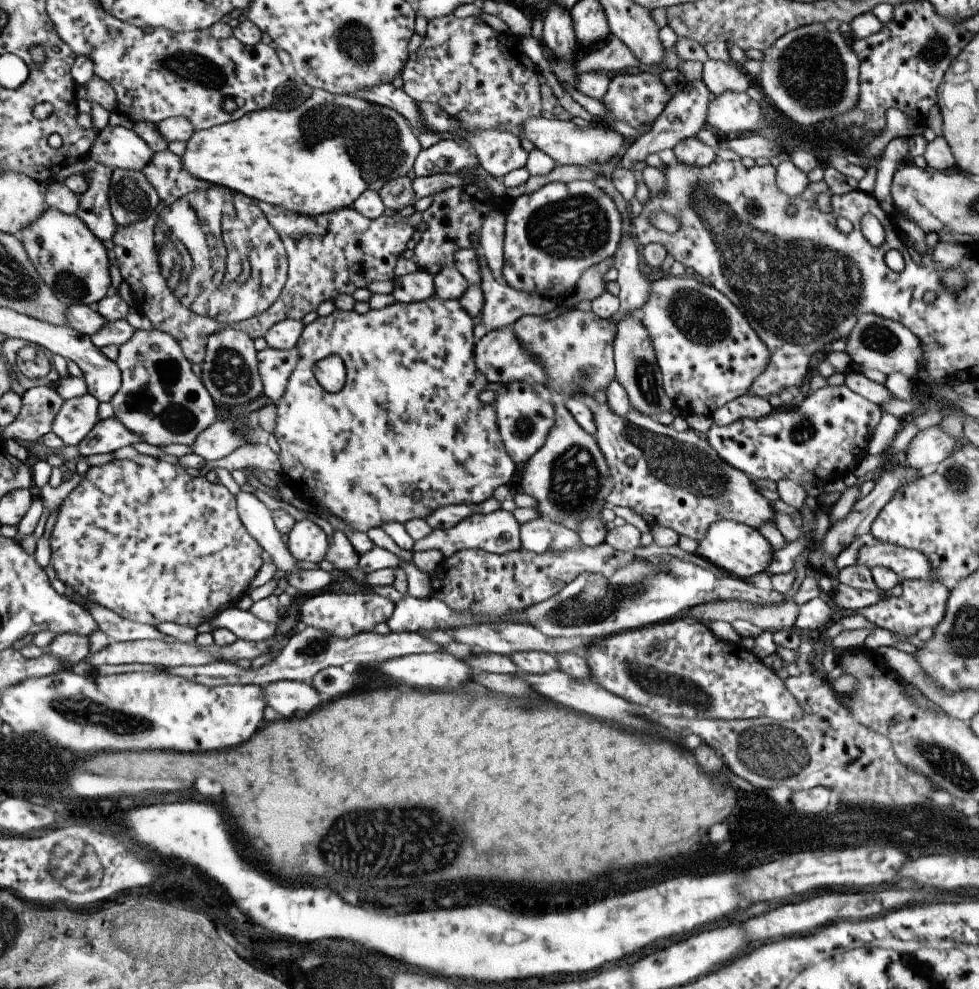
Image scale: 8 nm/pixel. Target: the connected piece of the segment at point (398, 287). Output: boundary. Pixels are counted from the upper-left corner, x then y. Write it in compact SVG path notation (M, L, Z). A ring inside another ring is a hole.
M424 270L395 276L393 283L394 291L391 294L398 303L422 302L436 295L433 276Z

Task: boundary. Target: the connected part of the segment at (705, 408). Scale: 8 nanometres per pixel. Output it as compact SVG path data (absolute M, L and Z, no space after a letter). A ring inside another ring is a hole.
M684 274L652 281L650 296L639 309L638 316L650 334L656 362L663 376L663 388L684 418L691 414L712 417L718 408L748 393L752 382L768 366L770 352L746 317L722 292L700 278Z

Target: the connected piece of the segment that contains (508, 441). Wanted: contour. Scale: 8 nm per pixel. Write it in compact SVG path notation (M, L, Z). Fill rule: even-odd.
M522 380L522 382L510 382L505 385L502 383L499 390L495 392L496 398L491 407L496 412L498 432L500 438L503 438L504 448L516 464L526 464L544 446L556 420L555 404L552 402L550 390L547 385L530 384Z

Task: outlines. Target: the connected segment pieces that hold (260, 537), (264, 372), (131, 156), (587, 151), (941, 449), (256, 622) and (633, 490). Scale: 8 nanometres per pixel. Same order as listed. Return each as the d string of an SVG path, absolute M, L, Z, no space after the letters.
M238 491L235 494L235 499L237 511L244 528L270 555L272 564L276 564L276 568L286 572L286 574L302 572L302 569L297 566L298 561L292 557L288 547L284 544L282 535L276 530L272 511L268 510L268 506L264 502L260 502L250 492Z
M270 347L257 352L257 368L263 392L274 403L285 394L290 375L298 366L300 354L298 348L278 350Z
M110 124L98 133L94 144L87 152L96 164L111 169L134 171L143 171L154 153L134 130L123 126L113 127Z
M542 116L526 118L522 122L522 134L519 138L530 140L535 148L545 152L557 165L580 168L592 168L594 164L607 166L608 162L620 155L625 146L629 147L632 144L626 136L618 133L614 128L608 128L598 122L590 126L578 126L572 121L546 120Z
M938 425L919 430L909 448L902 455L910 470L922 470L924 466L940 464L957 448L956 441Z
M236 605L225 608L209 620L211 630L225 628L235 634L238 639L264 642L276 635L276 623L264 622L249 610L241 610Z
M580 392L578 397L582 398L592 410L597 426L594 436L602 456L608 462L610 476L614 480L614 488L606 498L611 506L630 508L636 514L640 514L650 527L668 527L681 536L688 536L698 541L706 536L710 525L718 520L731 520L755 529L762 528L762 524L776 525L772 502L758 492L753 481L742 470L732 468L730 464L724 462L704 435L691 428L678 432L674 427L662 426L655 418L632 409L626 416L616 416L614 412L610 412L607 402L598 404L593 394Z

